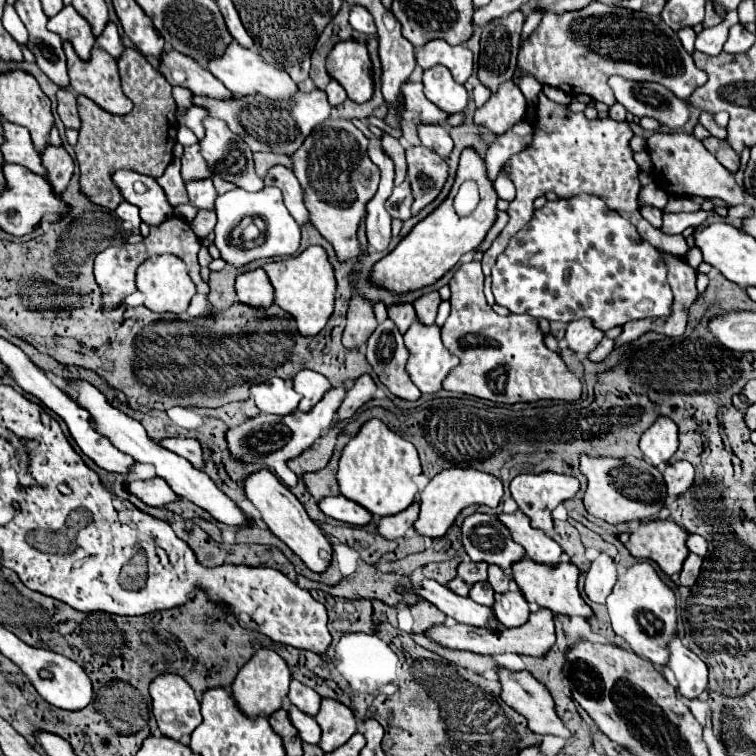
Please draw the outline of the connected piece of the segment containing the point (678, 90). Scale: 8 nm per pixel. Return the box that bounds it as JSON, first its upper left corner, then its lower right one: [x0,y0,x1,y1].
[518,1,706,105]

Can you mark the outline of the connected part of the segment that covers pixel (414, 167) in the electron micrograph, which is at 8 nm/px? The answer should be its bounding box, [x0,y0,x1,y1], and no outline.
[406,145,448,213]

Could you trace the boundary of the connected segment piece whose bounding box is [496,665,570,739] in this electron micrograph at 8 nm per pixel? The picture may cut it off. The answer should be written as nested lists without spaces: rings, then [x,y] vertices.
[[[496,665],[496,671],[502,685],[500,697],[506,705],[526,717],[528,727],[534,733],[552,733],[564,739],[570,737],[570,731],[564,727],[554,711],[554,701],[548,689],[540,681],[536,681],[528,671],[510,671],[502,665]]]

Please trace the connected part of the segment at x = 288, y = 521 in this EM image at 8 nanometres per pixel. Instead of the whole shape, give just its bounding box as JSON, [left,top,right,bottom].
[244,469,332,573]

